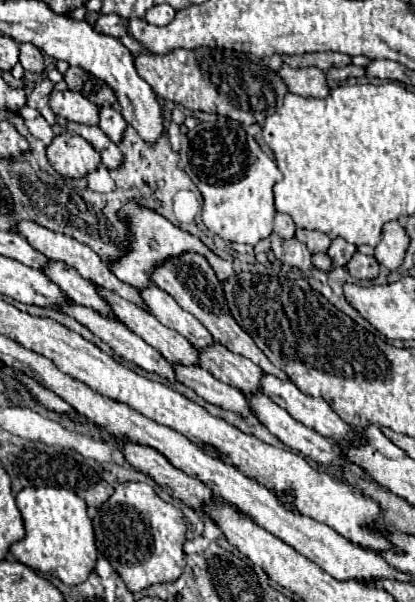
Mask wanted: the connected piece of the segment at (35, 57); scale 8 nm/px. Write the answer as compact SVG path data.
M22 43L20 45L20 63L26 71L34 71L34 73L42 73L44 71L44 59L42 59L42 51L38 47L34 47L32 43Z

